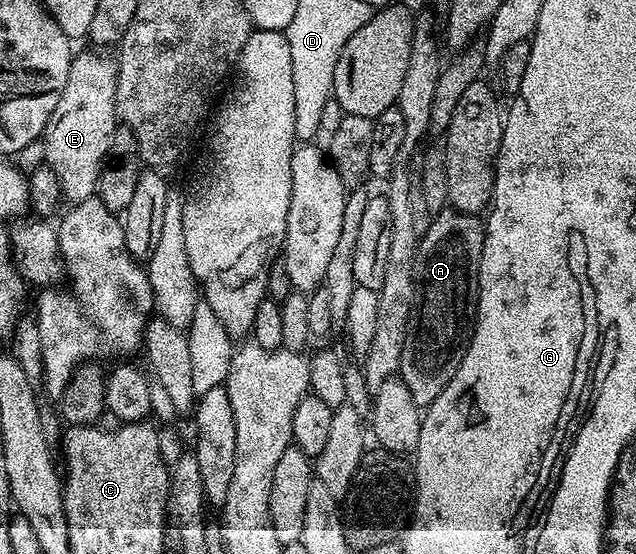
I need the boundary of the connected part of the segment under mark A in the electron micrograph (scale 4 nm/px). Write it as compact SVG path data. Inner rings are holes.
M445 207L433 216L429 231L420 235L414 259L414 303L398 376L406 383L410 399L421 407L432 405L446 391L472 342L485 232L479 216Z

